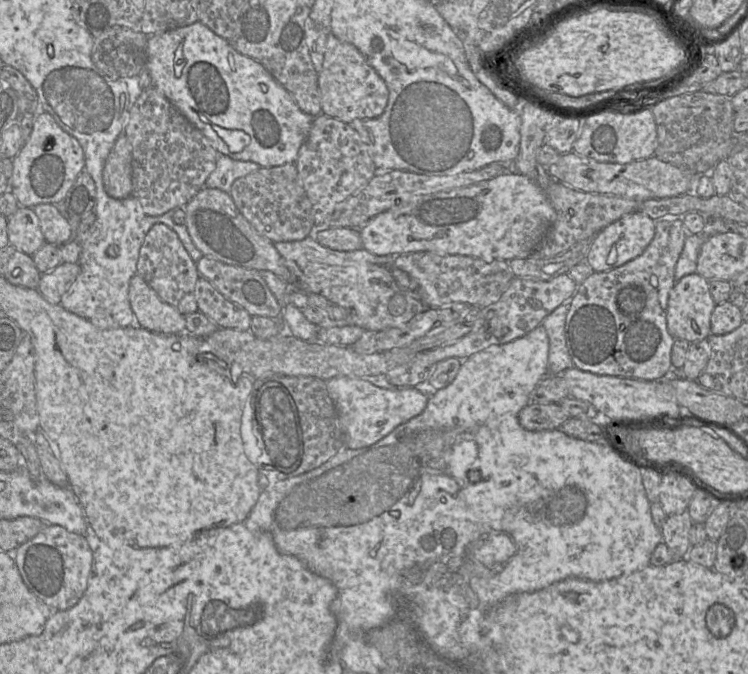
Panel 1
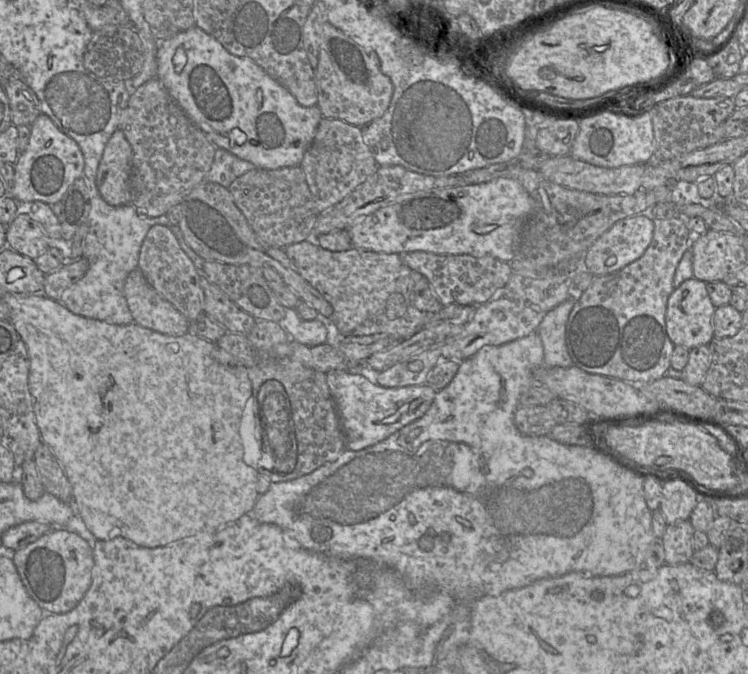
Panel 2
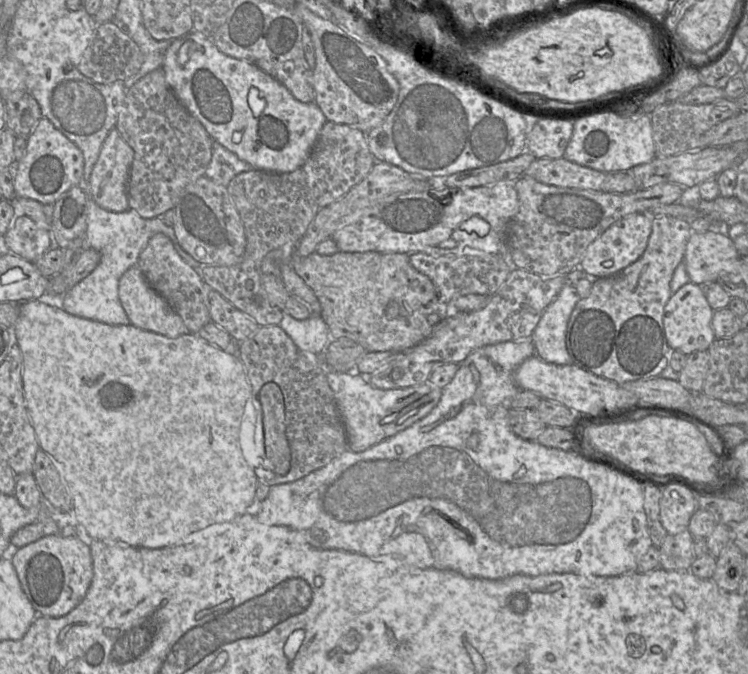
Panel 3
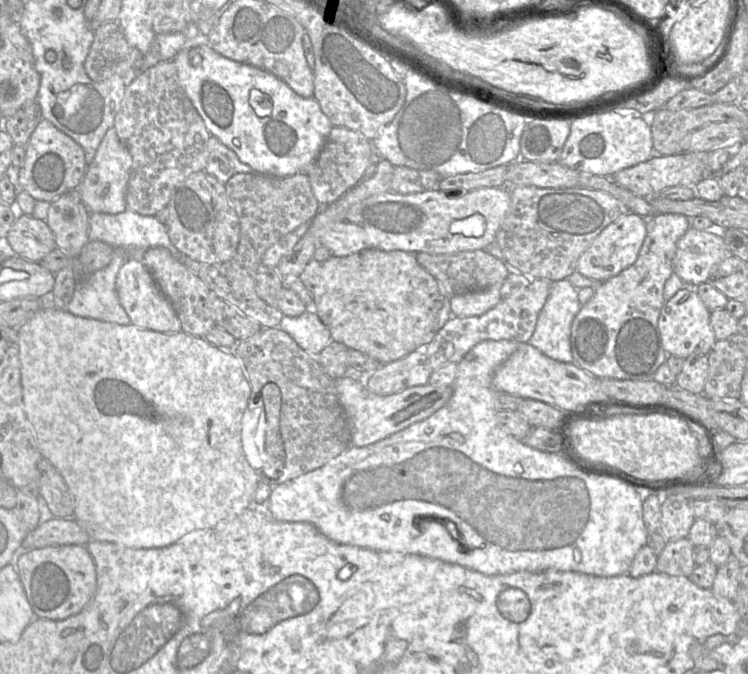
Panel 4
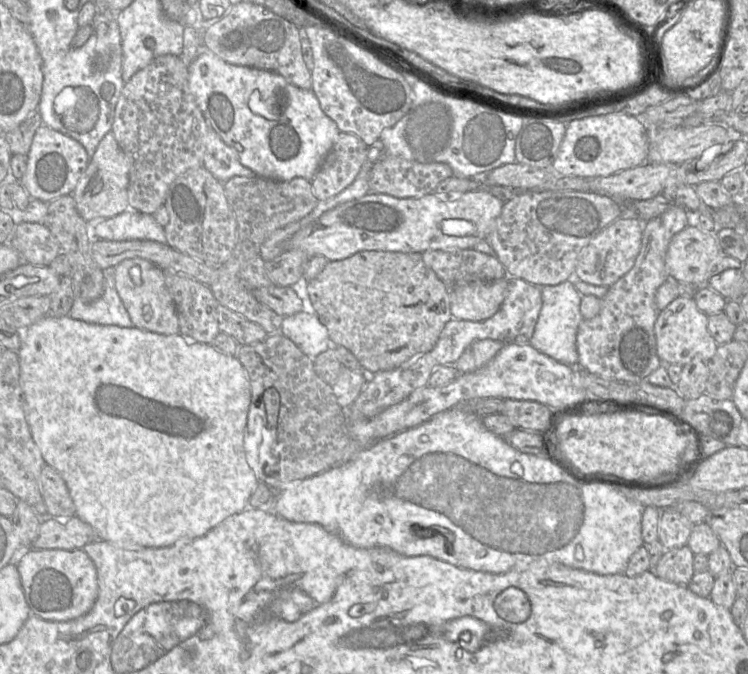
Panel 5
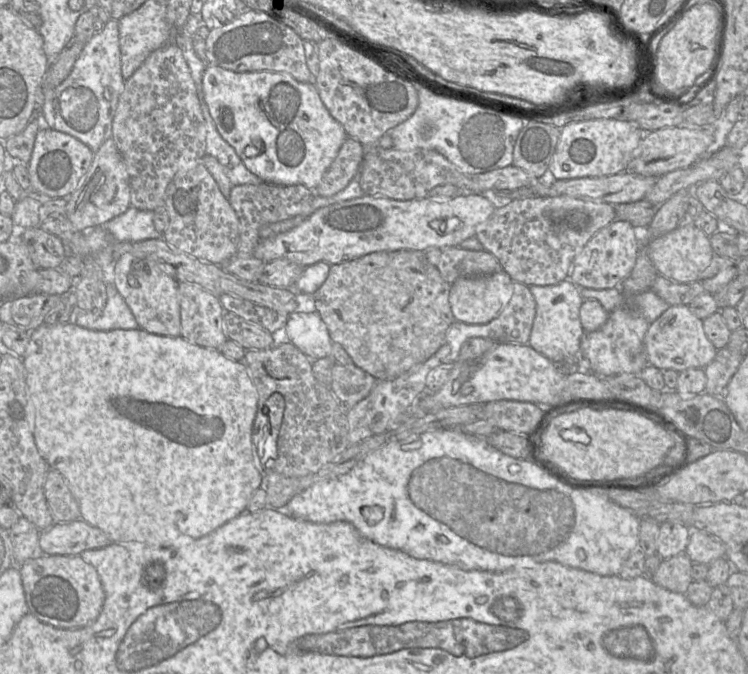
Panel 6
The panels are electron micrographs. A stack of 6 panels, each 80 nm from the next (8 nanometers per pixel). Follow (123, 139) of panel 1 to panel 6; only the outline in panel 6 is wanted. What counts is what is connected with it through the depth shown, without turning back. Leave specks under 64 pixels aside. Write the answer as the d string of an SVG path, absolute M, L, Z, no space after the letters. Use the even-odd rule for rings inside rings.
M112 137L104 141L94 153L85 176L65 199L67 217L78 231L102 226L107 221L123 214L130 207L130 186L126 164Z

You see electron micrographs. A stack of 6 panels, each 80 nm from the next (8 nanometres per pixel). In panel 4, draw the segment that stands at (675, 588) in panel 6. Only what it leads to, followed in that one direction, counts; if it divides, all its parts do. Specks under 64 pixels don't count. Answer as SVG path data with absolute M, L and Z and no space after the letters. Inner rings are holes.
M688 538L668 541L658 556L656 571L689 577L696 566L693 550L694 545Z

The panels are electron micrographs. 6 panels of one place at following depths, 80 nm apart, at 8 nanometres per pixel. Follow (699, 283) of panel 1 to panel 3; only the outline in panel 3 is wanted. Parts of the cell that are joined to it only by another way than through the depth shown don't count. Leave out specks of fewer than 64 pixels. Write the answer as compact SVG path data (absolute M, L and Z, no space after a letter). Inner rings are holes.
M692 282L683 285L664 307L663 326L669 346L687 356L695 351L708 350L716 339L711 324L713 313L700 285Z

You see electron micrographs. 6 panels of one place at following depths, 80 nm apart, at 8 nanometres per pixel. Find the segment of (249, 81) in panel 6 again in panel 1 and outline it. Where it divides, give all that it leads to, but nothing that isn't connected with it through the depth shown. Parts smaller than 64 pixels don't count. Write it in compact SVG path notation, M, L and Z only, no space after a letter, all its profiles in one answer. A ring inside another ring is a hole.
M200 21L149 36L146 67L152 78L152 86L160 90L220 154L236 160L252 161L260 167L295 163L314 117L298 107L292 95L260 62L236 51L230 42Z

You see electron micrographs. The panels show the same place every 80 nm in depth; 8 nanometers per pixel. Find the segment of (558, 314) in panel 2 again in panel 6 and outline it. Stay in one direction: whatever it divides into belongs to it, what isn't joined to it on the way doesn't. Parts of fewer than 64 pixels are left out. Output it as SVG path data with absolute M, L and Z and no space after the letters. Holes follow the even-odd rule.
M563 280L555 285L528 285L536 302L536 314L528 344L537 352L568 370L584 367L580 360L580 344L584 329L580 307L584 298L573 282Z

